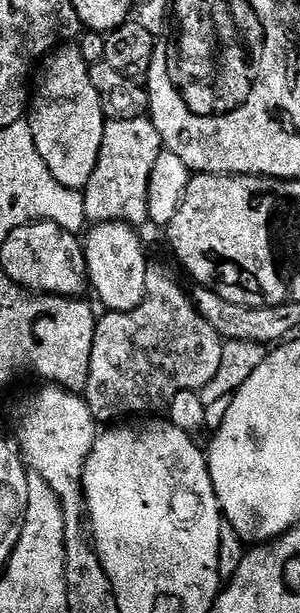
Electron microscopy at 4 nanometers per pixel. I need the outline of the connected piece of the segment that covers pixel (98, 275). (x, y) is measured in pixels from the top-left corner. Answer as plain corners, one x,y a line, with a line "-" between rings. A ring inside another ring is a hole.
105,221
94,224
88,233
83,248
90,288
95,289
96,295
105,306
103,308
108,312
126,313
134,310
145,298
146,271
149,266
149,259
138,235
140,232
124,221

